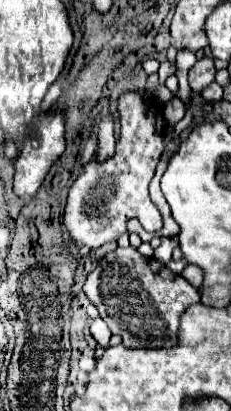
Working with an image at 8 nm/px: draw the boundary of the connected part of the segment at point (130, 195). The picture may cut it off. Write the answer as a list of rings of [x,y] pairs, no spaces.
[[[140,92],[124,94],[118,100],[120,114],[120,140],[116,142],[116,154],[104,162],[88,162],[84,172],[76,178],[68,192],[64,208],[64,226],[70,238],[78,246],[96,250],[126,232],[126,222],[138,218],[148,232],[162,228],[162,216],[148,198],[148,184],[154,176],[156,164],[162,156],[162,130],[164,118],[156,106],[144,106]]]

